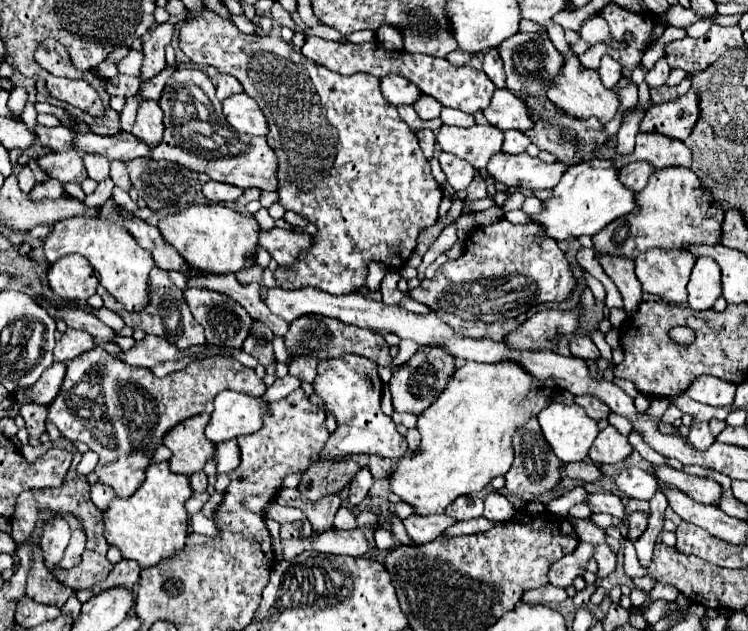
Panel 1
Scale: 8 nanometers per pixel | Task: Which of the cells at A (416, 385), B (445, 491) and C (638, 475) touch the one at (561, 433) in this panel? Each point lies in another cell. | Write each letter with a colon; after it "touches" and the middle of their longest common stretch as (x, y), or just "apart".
A: apart
B: touches (543, 408)
C: apart

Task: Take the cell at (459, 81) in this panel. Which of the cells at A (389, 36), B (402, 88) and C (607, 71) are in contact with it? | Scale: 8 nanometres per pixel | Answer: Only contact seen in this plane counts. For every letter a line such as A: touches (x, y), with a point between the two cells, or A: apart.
A: touches (387, 48)
B: touches (405, 79)
C: apart

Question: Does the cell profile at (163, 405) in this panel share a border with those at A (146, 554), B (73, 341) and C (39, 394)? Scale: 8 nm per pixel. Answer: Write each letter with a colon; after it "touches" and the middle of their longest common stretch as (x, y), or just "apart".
A: touches (138, 487)
B: touches (80, 353)
C: touches (60, 386)

